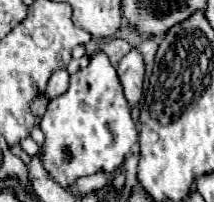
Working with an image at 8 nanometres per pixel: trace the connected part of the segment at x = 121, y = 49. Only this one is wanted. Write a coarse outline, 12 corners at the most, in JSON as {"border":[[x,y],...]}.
{"border":[[109,39],[101,51],[117,65],[131,51],[123,39]]}

